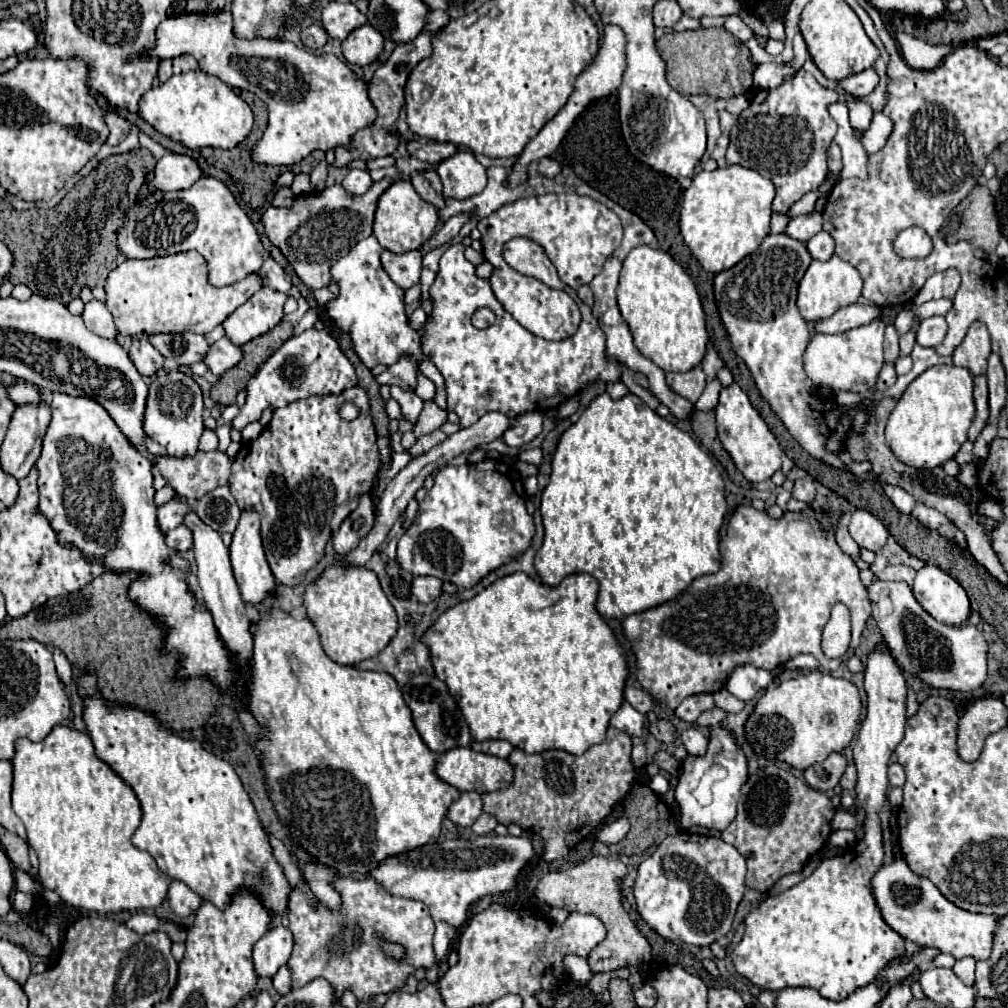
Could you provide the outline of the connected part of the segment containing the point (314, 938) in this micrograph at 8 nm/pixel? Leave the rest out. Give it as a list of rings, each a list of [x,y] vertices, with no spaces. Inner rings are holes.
[[[338,878],[332,886],[342,896],[338,910],[322,904],[306,880],[292,890],[292,914],[288,916],[288,928],[294,936],[294,950],[288,960],[292,988],[302,988],[316,978],[324,978],[334,988],[334,1000],[340,1000],[350,990],[360,1002],[370,1002],[372,996],[400,990],[420,966],[424,970],[434,966],[434,920],[424,902],[394,896],[372,878]],[[380,942],[404,946],[404,958],[390,958]]]

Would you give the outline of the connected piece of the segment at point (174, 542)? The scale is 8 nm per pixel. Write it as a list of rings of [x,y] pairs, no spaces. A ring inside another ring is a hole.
[[[180,524],[178,528],[174,528],[166,534],[166,542],[168,542],[168,546],[172,546],[178,552],[188,552],[188,550],[192,550],[194,536],[186,524]]]

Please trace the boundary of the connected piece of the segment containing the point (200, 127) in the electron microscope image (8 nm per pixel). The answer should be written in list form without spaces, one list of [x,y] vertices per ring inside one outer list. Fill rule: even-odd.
[[[202,70],[174,74],[168,82],[148,90],[140,98],[138,114],[160,134],[192,150],[202,146],[234,148],[250,134],[254,122],[250,106],[230,86]]]

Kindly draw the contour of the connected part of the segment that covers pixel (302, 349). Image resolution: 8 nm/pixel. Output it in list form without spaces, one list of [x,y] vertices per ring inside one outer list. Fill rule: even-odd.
[[[306,330],[300,336],[288,338],[288,342],[284,342],[268,362],[264,362],[258,374],[248,380],[246,404],[232,420],[230,428],[244,430],[246,424],[260,420],[260,414],[266,408],[276,410],[312,394],[340,394],[350,386],[356,386],[356,372],[350,360],[342,354],[338,342],[328,334],[328,330]]]

